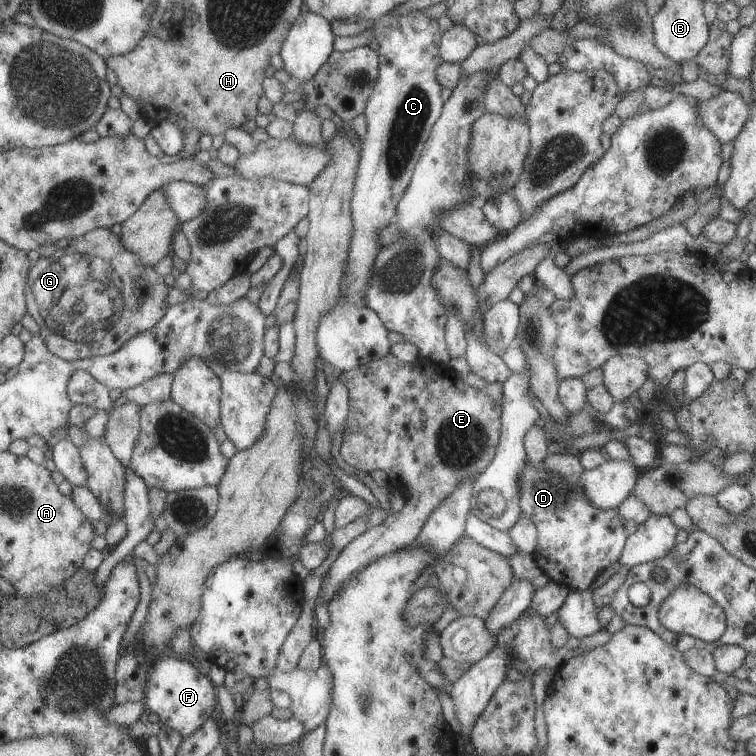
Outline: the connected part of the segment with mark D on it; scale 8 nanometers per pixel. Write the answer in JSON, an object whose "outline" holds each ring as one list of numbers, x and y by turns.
{"outline":[[550,449,543,459,543,465,530,465,526,462,518,480,518,508,520,517,527,518,536,529,536,548,532,553,535,565,548,577,549,581,565,586,568,590,589,589,597,574,615,563,624,548,626,531,623,518,617,509,596,508,583,495,580,477,584,469,579,458,567,452]]}

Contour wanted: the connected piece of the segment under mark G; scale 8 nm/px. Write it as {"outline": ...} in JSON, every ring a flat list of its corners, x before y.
{"outline":[[99,228,91,230,78,238,71,239,66,248,54,249,54,253,47,258,39,258,34,266,28,271,25,290,25,301,27,304,27,313,36,317,36,324,39,328,39,336,45,344,46,350,49,350,54,356,65,361,73,361,76,359,85,359,95,356,104,356,116,352,121,346,132,337,144,332,146,329,152,328,166,312,168,304,166,296,170,291,168,286,169,279,158,276,151,266,140,264,138,259,129,253,119,243,118,236,111,233,107,229]]}

